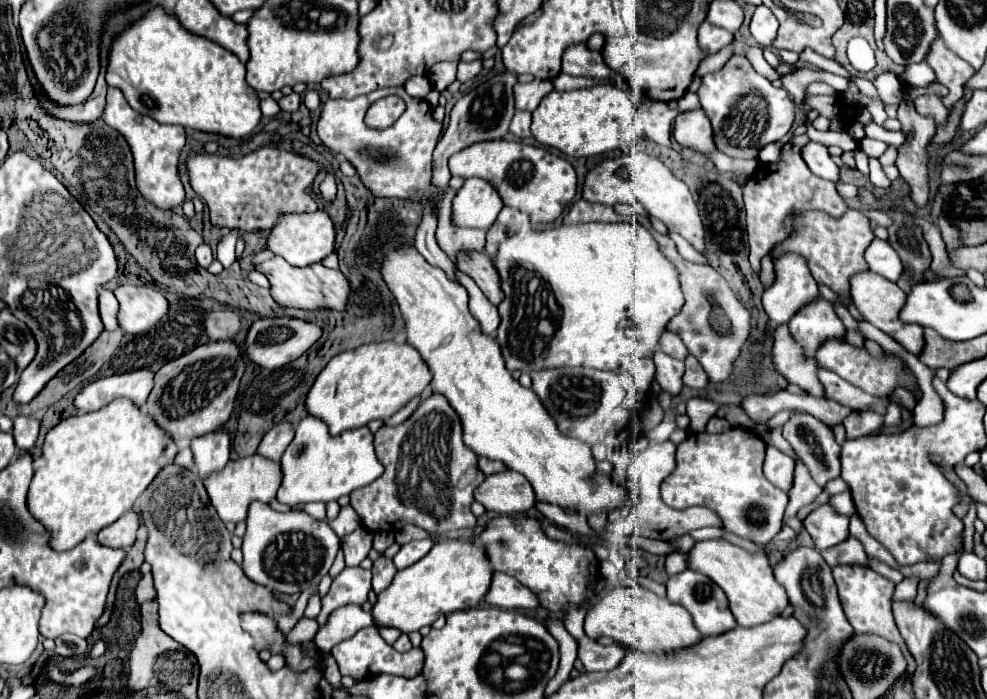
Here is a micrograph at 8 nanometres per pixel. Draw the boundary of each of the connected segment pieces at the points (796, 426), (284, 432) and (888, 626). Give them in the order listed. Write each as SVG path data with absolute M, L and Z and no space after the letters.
M801 414L791 416L781 430L783 438L793 446L801 462L809 468L811 478L815 478L821 488L841 474L839 444L827 424L813 416Z
M293 424L273 426L263 436L263 442L259 442L257 454L263 454L263 458L271 458L271 462L279 462L283 450L289 446L291 438L293 438Z
M859 564L833 566L831 572L833 572L835 584L839 588L839 596L841 596L845 616L847 616L849 624L853 626L855 634L879 634L883 638L889 638L891 642L901 644L899 630L897 630L893 614L891 614L893 582L887 580L885 576L869 570L867 566L859 566Z

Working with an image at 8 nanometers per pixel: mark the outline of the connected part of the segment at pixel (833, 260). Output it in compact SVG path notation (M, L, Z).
M847 210L847 214L843 214L839 220L821 216L809 222L805 228L803 228L803 214L799 214L795 232L779 248L775 248L773 256L779 256L783 252L797 252L805 256L809 260L813 278L821 284L827 284L835 294L841 294L841 292L849 292L849 278L853 274L869 268L863 254L867 246L873 242L873 238L875 236L871 232L869 220L857 210Z

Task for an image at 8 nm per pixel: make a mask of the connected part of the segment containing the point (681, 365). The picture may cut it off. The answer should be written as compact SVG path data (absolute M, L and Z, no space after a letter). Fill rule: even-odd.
M657 350L653 354L653 360L655 360L655 366L657 366L657 382L663 390L667 390L671 396L679 394L681 388L683 388L683 370L685 370L685 362L683 360L677 360L677 358L671 358L667 354L663 354L661 350Z

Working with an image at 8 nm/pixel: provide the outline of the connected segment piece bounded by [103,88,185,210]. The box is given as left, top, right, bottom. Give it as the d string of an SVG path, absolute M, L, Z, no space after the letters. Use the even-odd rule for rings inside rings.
M109 88L103 120L111 128L119 130L123 138L127 138L127 144L131 146L131 154L135 162L135 184L139 192L143 194L143 198L147 198L153 206L159 206L159 210L173 210L175 206L181 206L185 202L185 188L179 176L179 158L185 146L185 128L159 124L149 116L137 114L127 104L119 88Z

